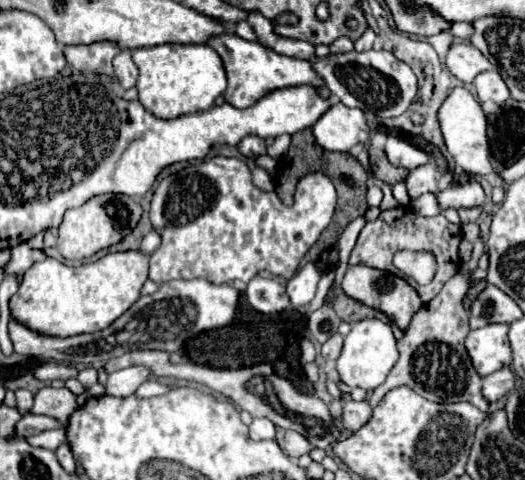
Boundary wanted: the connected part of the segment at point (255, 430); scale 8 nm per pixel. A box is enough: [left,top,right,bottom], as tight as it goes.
[249,418,275,440]

